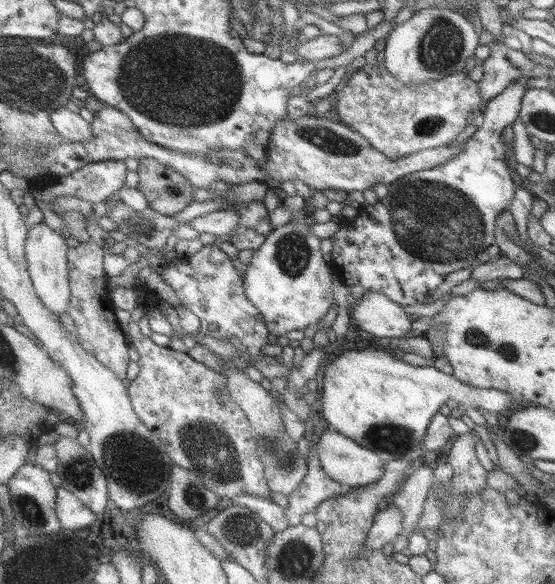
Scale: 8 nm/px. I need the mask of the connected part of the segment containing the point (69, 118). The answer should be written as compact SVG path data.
M69 106L54 112L51 118L57 132L71 142L87 142L95 137L93 124L87 122L81 114L71 111Z

